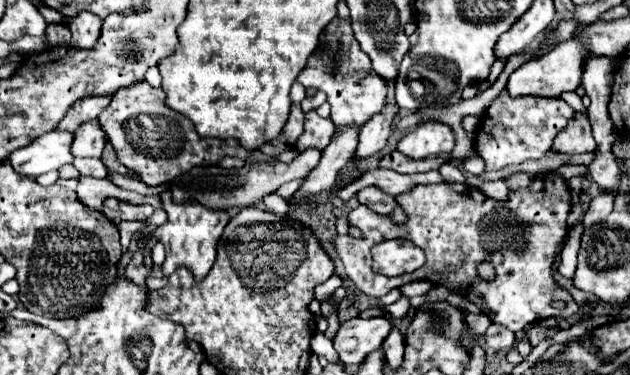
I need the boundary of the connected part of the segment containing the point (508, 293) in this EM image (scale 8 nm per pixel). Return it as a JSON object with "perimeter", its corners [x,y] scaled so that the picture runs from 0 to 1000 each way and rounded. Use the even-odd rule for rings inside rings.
{"perimeter":[[[867,459],[848,469],[841,496],[806,507],[806,533],[781,533],[759,501],[743,491],[679,491],[660,496],[651,512],[632,523],[632,544],[644,565],[641,597],[625,597],[619,576],[590,565],[581,549],[568,549],[552,571],[556,603],[575,619],[571,635],[556,624],[533,624],[530,661],[546,704],[552,741],[562,752],[565,773],[581,789],[603,795],[622,768],[679,747],[689,763],[705,763],[717,784],[727,784],[759,816],[781,864],[803,869],[813,885],[832,880],[835,864],[857,859],[863,848],[892,843],[908,848],[917,832],[917,811],[908,789],[889,768],[876,741],[876,699],[895,640],[902,603],[898,581],[908,555],[902,485],[883,459]],[[644,635],[667,656],[676,677],[676,704],[651,731],[616,741],[590,720],[590,656],[622,640]],[[806,677],[810,688],[803,688]],[[775,699],[784,709],[787,736],[781,752],[759,731],[759,704]],[[876,805],[895,805],[898,821],[886,827]],[[778,827],[778,832],[771,832]]]}

